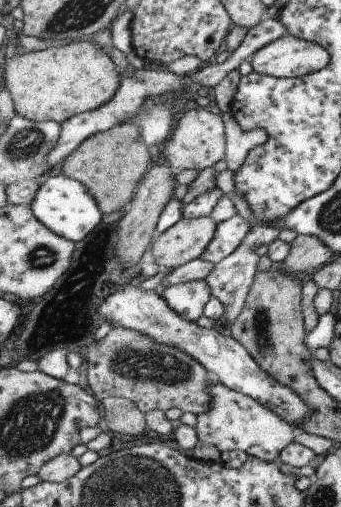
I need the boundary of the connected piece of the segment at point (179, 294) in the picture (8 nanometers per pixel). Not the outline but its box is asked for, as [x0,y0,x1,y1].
[163,279,213,322]

